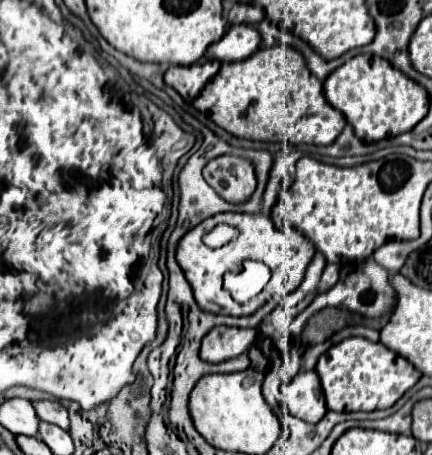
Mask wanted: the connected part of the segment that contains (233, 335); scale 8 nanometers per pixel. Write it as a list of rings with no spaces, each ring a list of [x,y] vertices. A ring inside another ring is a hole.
[[[219,325],[201,339],[199,357],[207,363],[221,363],[241,353],[245,353],[245,329]]]

